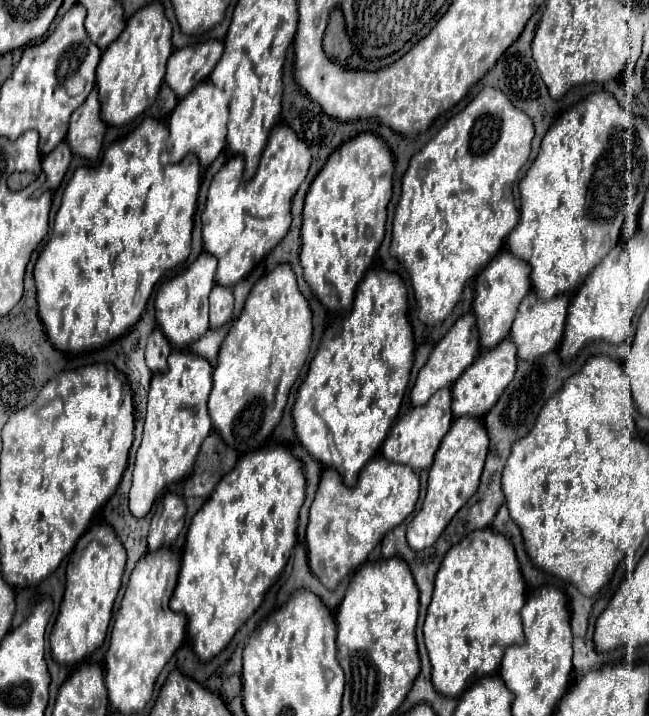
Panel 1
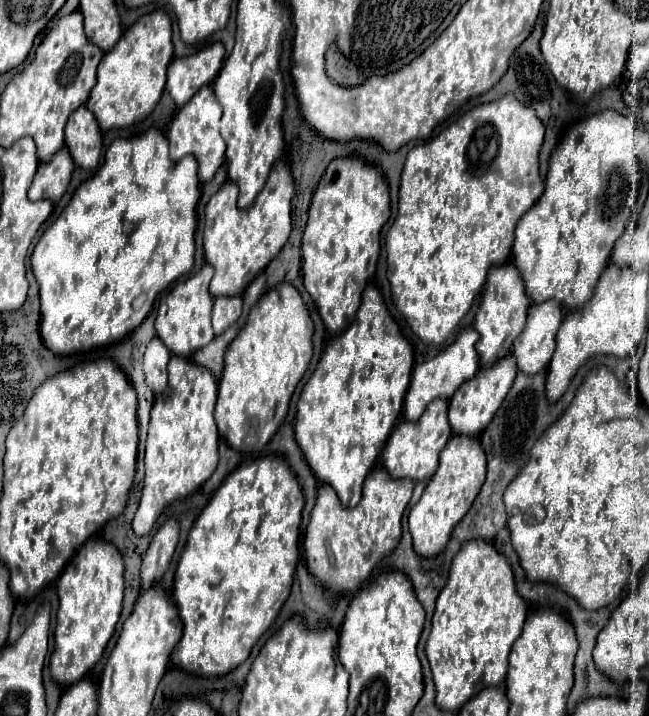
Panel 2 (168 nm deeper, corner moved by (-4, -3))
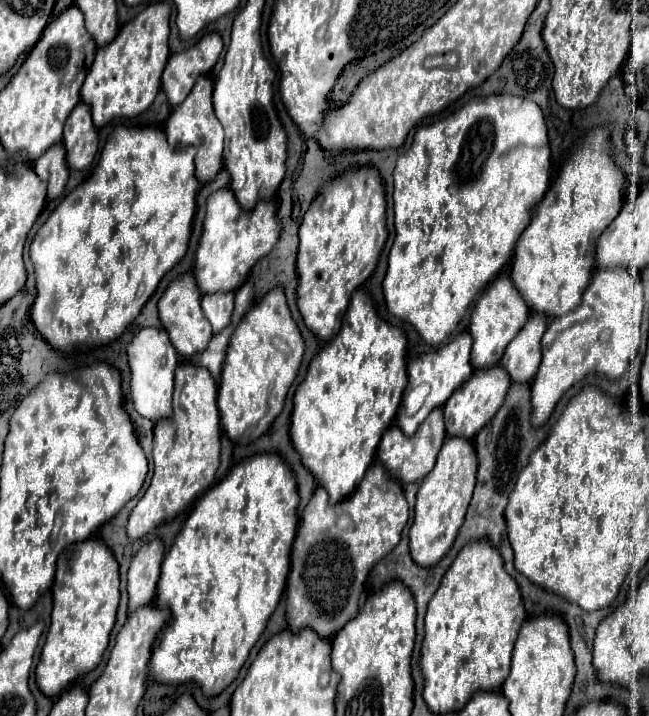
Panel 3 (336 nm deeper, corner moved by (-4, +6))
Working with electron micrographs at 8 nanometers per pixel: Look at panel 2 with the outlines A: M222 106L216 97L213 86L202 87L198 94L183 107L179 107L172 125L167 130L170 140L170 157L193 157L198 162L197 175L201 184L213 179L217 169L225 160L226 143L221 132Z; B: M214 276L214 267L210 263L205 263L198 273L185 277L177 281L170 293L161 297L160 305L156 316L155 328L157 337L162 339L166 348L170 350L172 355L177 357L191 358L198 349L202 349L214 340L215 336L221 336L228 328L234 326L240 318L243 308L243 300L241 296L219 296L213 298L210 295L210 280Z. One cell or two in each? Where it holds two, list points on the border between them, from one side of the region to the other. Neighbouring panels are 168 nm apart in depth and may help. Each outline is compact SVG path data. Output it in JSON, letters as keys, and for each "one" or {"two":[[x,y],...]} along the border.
{"A":"one","B":{"two":[[214,298],[210,323],[215,335]]}}

